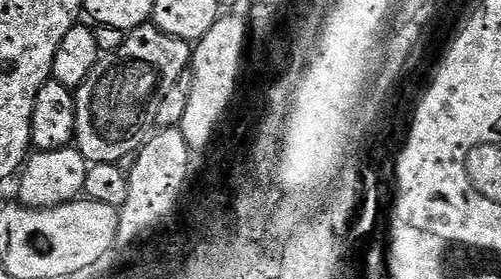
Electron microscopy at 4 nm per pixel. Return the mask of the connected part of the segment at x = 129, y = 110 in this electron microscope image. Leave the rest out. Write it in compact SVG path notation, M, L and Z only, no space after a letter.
M154 23L130 30L125 43L117 51L102 54L83 84L74 90L74 148L93 165L123 163L127 156L138 154L145 138L156 128L155 120L166 93L184 80L192 56L192 42L165 35Z

